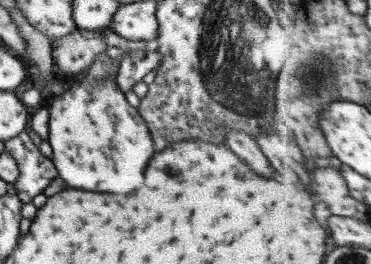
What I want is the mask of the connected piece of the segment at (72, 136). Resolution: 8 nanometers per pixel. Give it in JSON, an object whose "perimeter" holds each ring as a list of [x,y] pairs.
{"perimeter":[[[109,78],[102,79],[100,81],[95,81],[94,83],[87,83],[85,81],[80,81],[73,83],[69,89],[65,90],[63,94],[59,94],[57,98],[53,98],[53,102],[49,104],[48,107],[48,143],[51,144],[51,154],[50,161],[55,164],[57,168],[57,174],[59,178],[71,186],[71,188],[79,188],[79,190],[89,190],[89,192],[109,192],[109,194],[125,194],[129,192],[131,188],[135,186],[141,186],[143,184],[143,170],[147,166],[147,160],[151,158],[153,154],[153,142],[151,142],[151,135],[143,122],[143,119],[139,116],[136,108],[130,106],[127,101],[125,101],[122,90],[117,86],[115,79],[110,80]]]}

